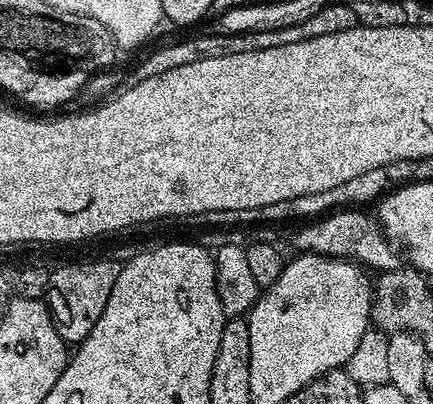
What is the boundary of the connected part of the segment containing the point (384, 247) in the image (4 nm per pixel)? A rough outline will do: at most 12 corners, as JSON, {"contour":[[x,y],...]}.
{"contour":[[333,210],[296,232],[297,253],[389,272],[402,256],[364,210]]}

